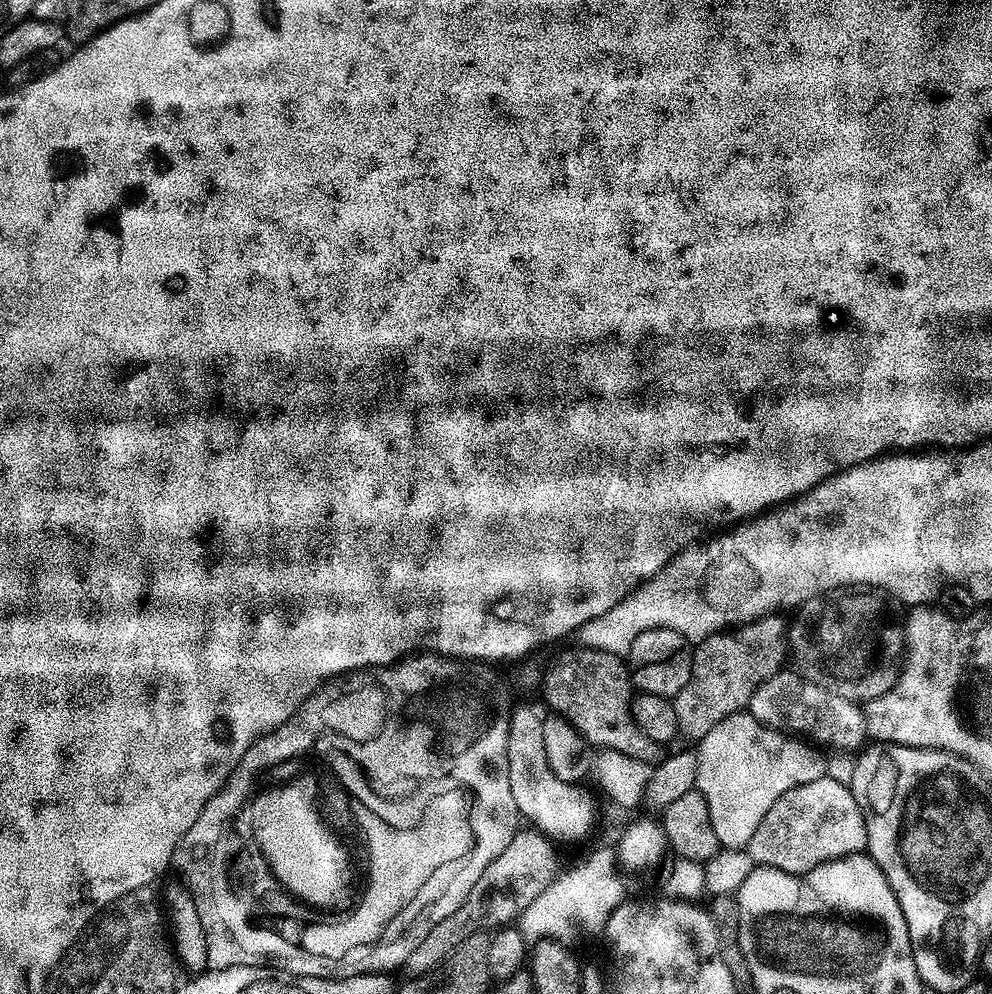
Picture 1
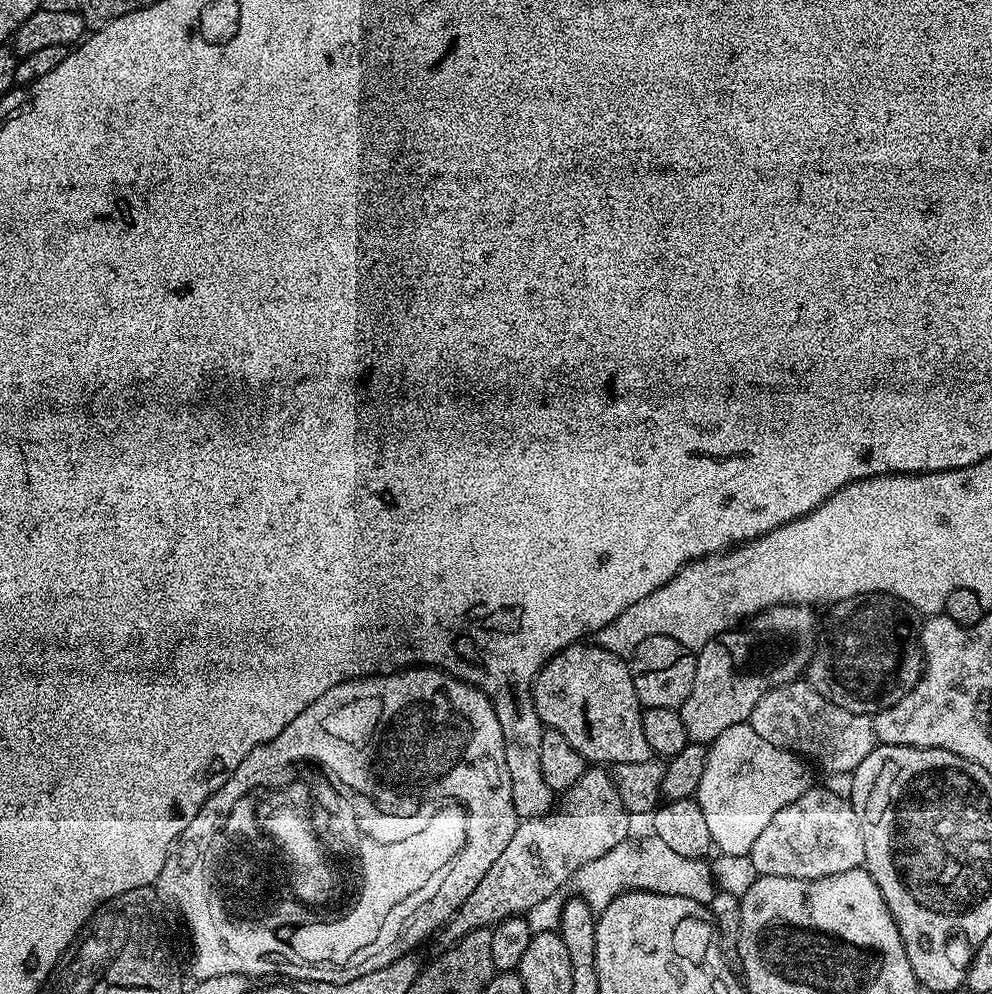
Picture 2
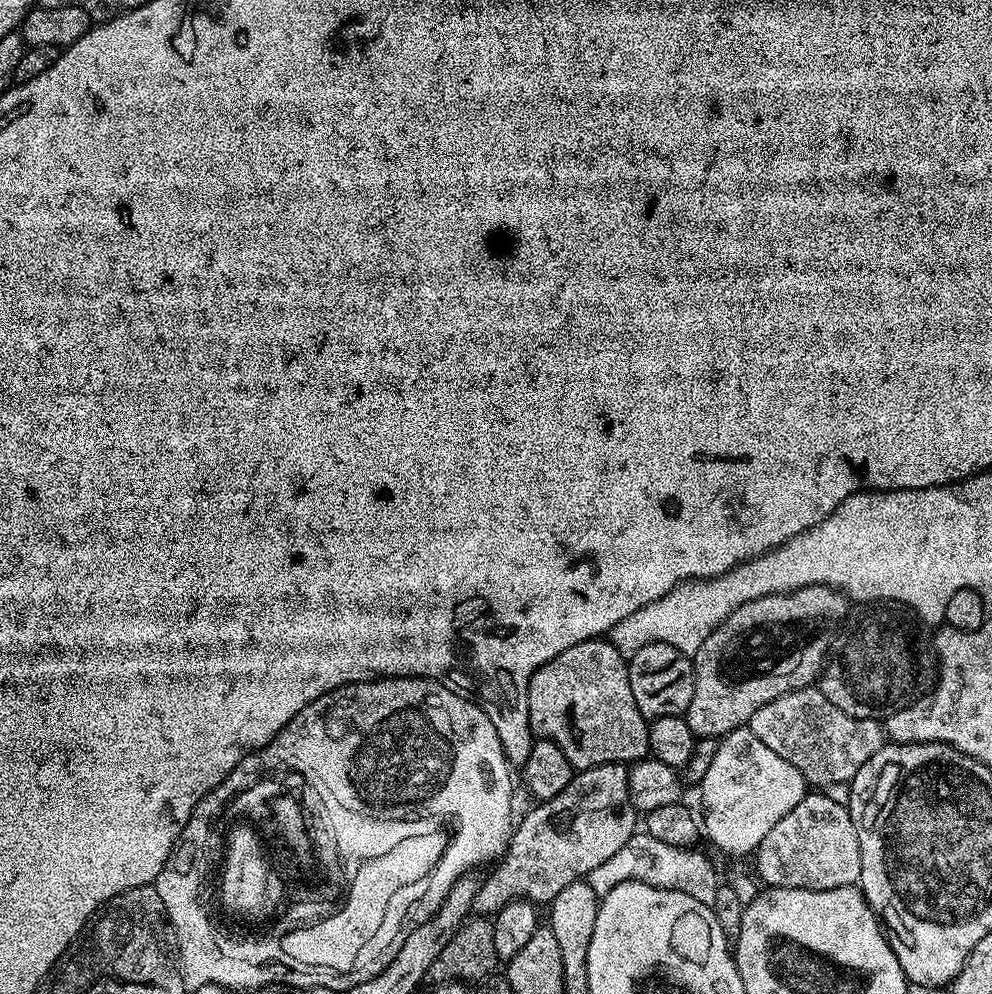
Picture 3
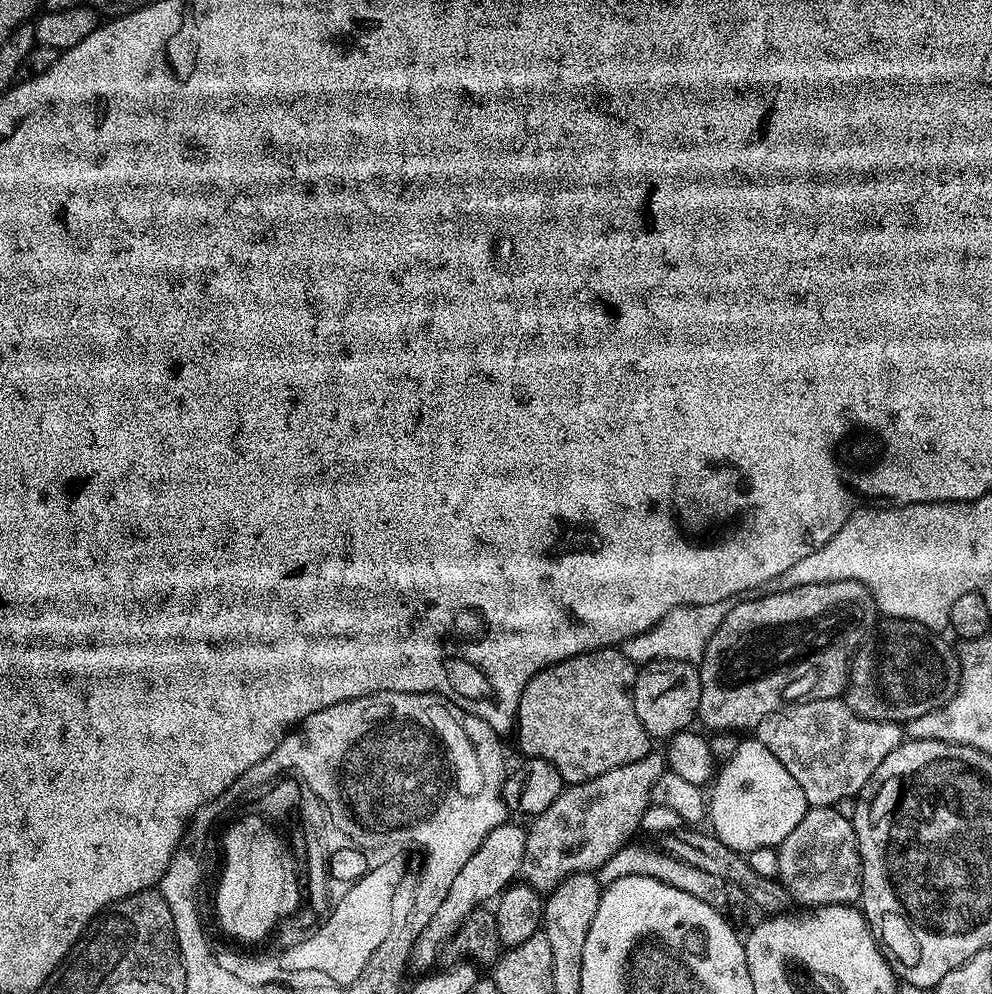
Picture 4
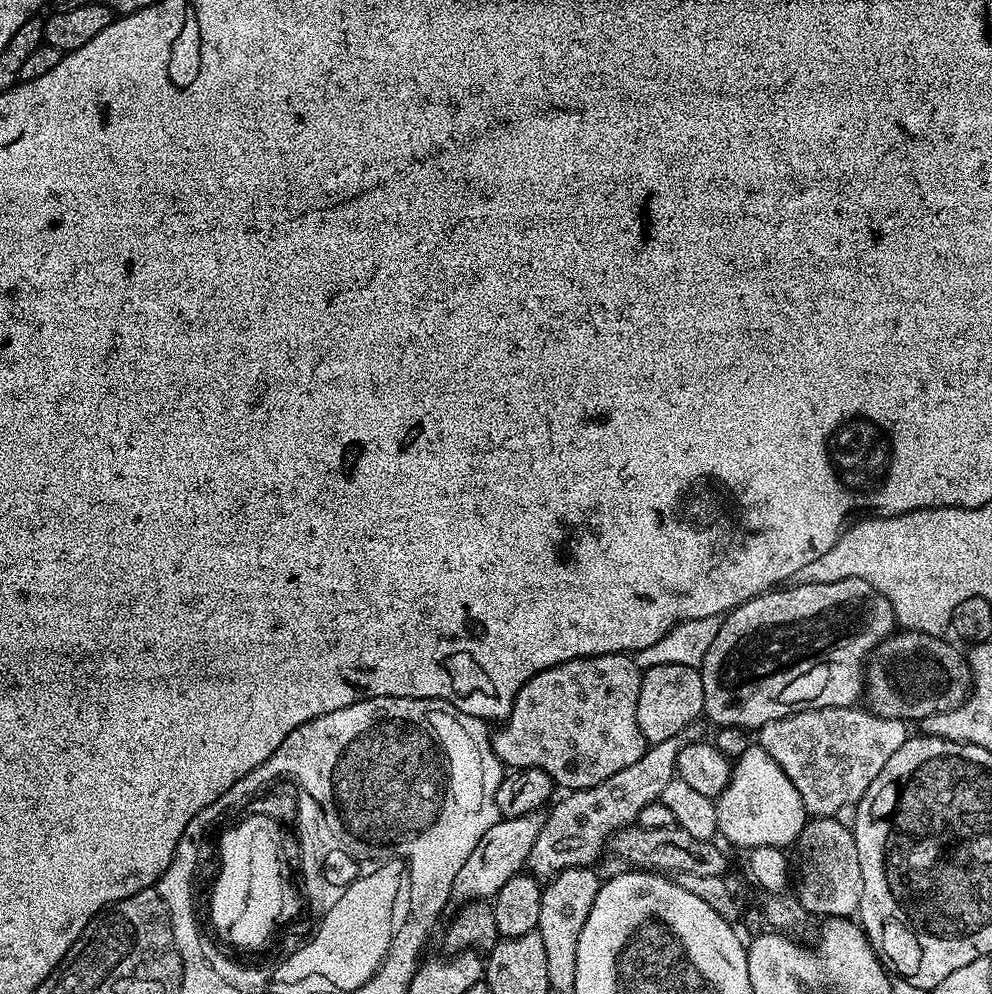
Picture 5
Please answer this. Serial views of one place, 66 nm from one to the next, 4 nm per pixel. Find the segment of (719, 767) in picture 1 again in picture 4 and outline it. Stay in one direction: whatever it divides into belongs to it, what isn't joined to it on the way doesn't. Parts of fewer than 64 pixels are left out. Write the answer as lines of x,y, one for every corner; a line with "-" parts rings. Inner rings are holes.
755,738
742,741
733,750
724,769
715,773
711,788
712,796
710,792
706,800
706,816
709,821
712,819
711,831
730,850
745,854
760,847
775,849
810,807
802,794
802,786
794,782
790,770

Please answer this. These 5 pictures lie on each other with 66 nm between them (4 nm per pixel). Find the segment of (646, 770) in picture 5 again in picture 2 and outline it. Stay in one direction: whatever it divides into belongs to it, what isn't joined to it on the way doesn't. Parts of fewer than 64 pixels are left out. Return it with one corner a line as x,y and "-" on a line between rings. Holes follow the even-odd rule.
592,766
566,793
568,812
553,810
546,816
524,818
517,823
514,838
506,850
482,874
482,882
470,890
470,898
451,913
441,934
441,945
457,944
463,936
479,928
495,928
511,916
526,914
538,902
557,895
564,883
571,881
582,866
610,854
614,846
625,843
630,814
624,808
616,784
603,767

